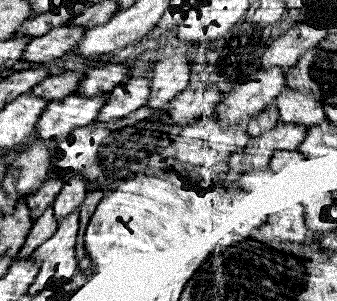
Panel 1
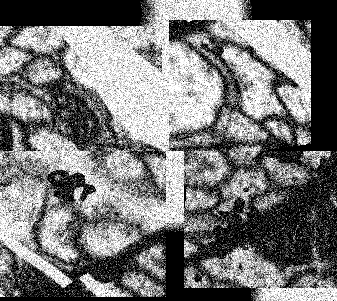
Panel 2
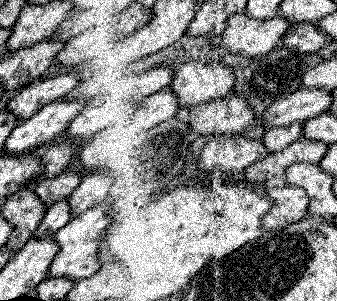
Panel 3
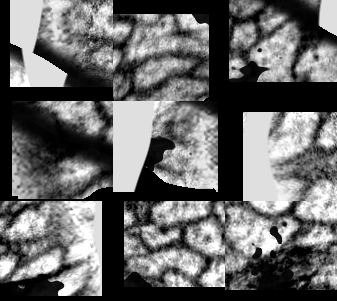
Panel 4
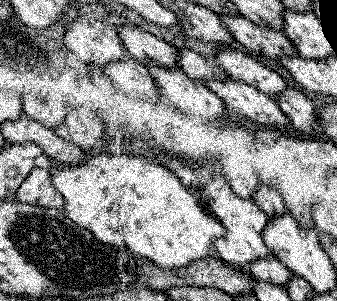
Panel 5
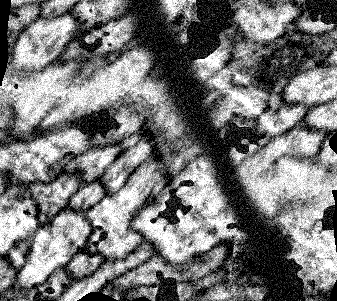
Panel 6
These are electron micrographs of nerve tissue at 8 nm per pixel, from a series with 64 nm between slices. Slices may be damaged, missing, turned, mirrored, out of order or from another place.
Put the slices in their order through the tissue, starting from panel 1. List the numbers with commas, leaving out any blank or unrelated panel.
1, 2, 3, 4, 5, 6

